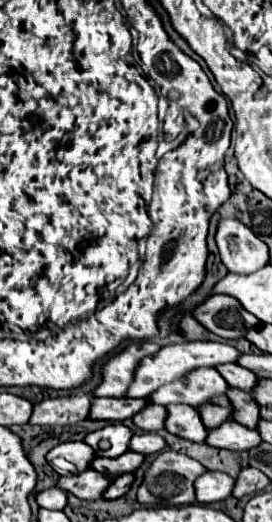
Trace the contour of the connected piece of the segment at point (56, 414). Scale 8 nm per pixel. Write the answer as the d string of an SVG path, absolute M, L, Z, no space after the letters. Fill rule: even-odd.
M86 394L42 400L42 402L34 404L30 424L36 424L36 426L74 426L74 424L88 418L90 406L92 406L92 402Z

